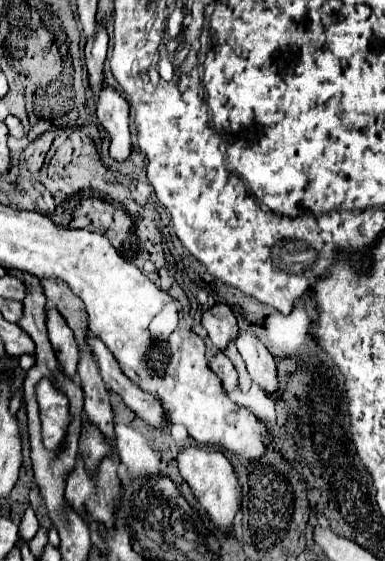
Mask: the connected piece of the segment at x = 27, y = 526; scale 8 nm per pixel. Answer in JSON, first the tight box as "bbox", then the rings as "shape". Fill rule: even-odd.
{"bbox":[18,507,38,543],"shape":[[[28,507],[24,519],[22,519],[20,527],[18,527],[18,537],[20,537],[20,541],[28,543],[28,541],[36,535],[36,531],[38,531],[38,519],[36,519],[36,515],[34,515],[34,509]]]}

